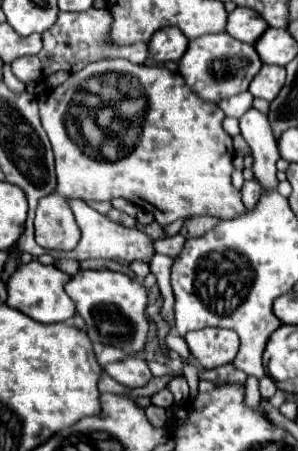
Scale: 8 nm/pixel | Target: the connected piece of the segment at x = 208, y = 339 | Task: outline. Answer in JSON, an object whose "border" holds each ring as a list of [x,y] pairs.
{"border":[[[230,329],[192,331],[188,333],[186,343],[198,365],[202,365],[204,369],[214,369],[232,363],[240,347],[238,335]]]}

